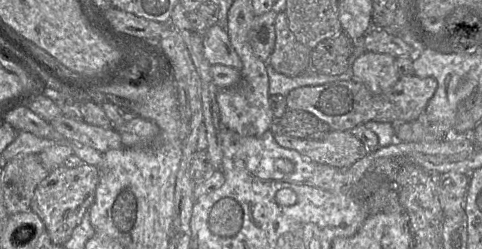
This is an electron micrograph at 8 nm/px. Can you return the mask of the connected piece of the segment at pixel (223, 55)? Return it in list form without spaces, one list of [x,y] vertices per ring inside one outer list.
[[[215,24],[203,35],[204,55],[211,65],[226,65],[242,69],[242,61],[233,48],[225,29]]]

